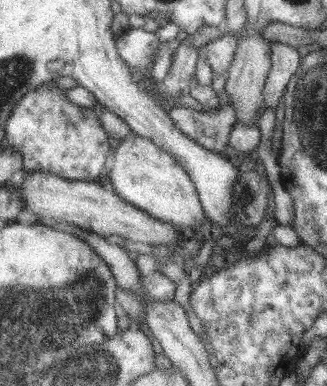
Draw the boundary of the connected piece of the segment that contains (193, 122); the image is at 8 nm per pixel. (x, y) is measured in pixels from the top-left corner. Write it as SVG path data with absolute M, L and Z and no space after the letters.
M227 103L209 115L204 111L195 111L182 106L173 106L168 110L172 123L190 139L204 146L207 150L223 154L228 134L235 122L234 108Z

